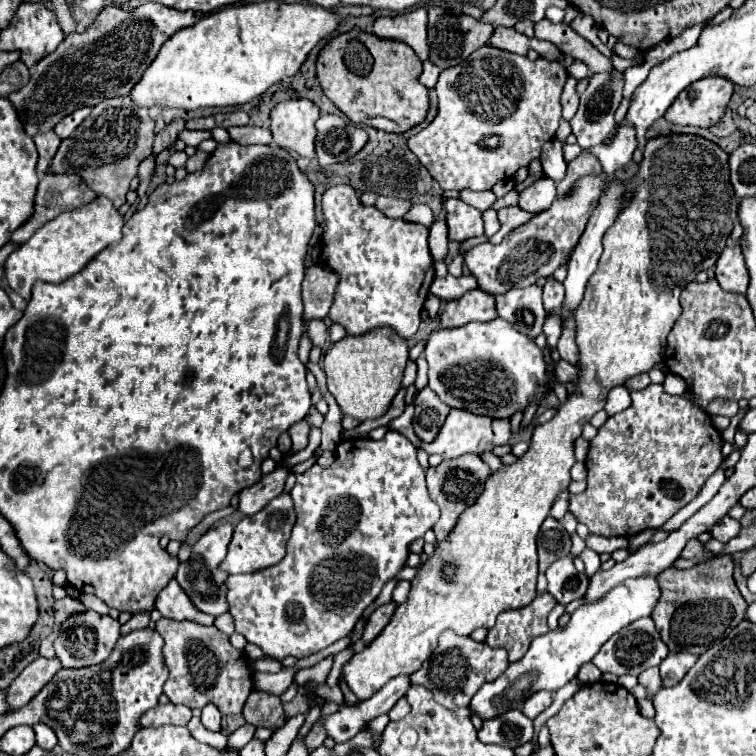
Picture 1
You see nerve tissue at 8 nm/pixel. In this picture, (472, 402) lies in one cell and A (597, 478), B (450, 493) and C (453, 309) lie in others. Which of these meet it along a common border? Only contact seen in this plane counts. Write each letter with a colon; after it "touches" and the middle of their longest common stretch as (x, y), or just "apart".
A: apart
B: apart
C: touches (468, 323)

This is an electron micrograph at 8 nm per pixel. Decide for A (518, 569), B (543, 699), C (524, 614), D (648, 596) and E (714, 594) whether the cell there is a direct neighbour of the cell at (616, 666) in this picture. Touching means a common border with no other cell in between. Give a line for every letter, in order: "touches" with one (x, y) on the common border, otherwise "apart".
A: apart
B: apart
C: apart
D: touches (618, 631)
E: touches (659, 634)

